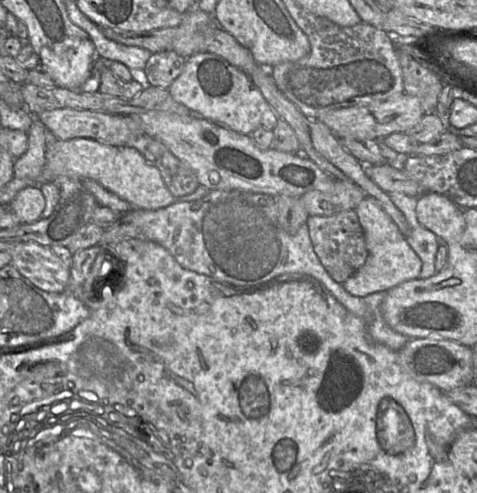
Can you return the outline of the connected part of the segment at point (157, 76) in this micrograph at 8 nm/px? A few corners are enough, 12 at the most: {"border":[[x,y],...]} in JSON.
{"border":[[152,53],[143,69],[149,86],[168,89],[186,58]]}

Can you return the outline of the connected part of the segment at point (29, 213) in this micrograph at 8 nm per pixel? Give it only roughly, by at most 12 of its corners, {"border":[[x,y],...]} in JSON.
{"border":[[39,187],[20,190],[7,207],[21,224],[42,218]]}

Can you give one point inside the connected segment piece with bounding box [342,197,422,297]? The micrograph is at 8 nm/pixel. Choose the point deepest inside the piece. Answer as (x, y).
(391, 261)

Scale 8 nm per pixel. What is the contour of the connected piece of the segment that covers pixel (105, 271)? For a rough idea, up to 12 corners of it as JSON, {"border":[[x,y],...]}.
{"border":[[98,245],[73,253],[70,291],[93,296],[104,279],[113,284],[125,263]]}

